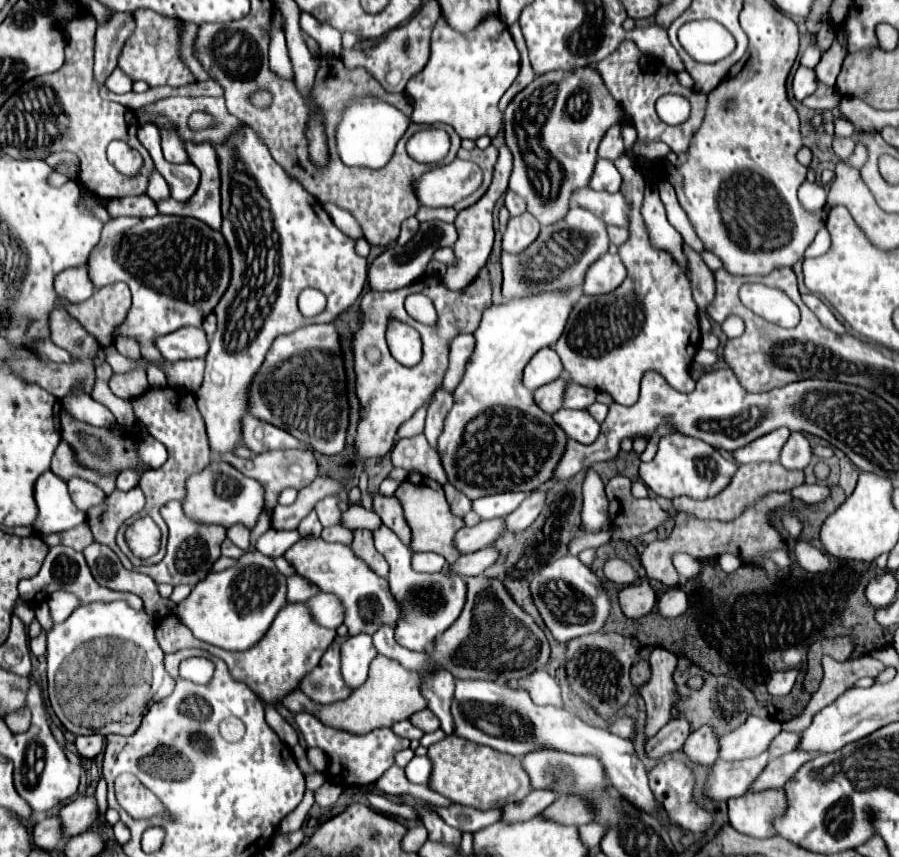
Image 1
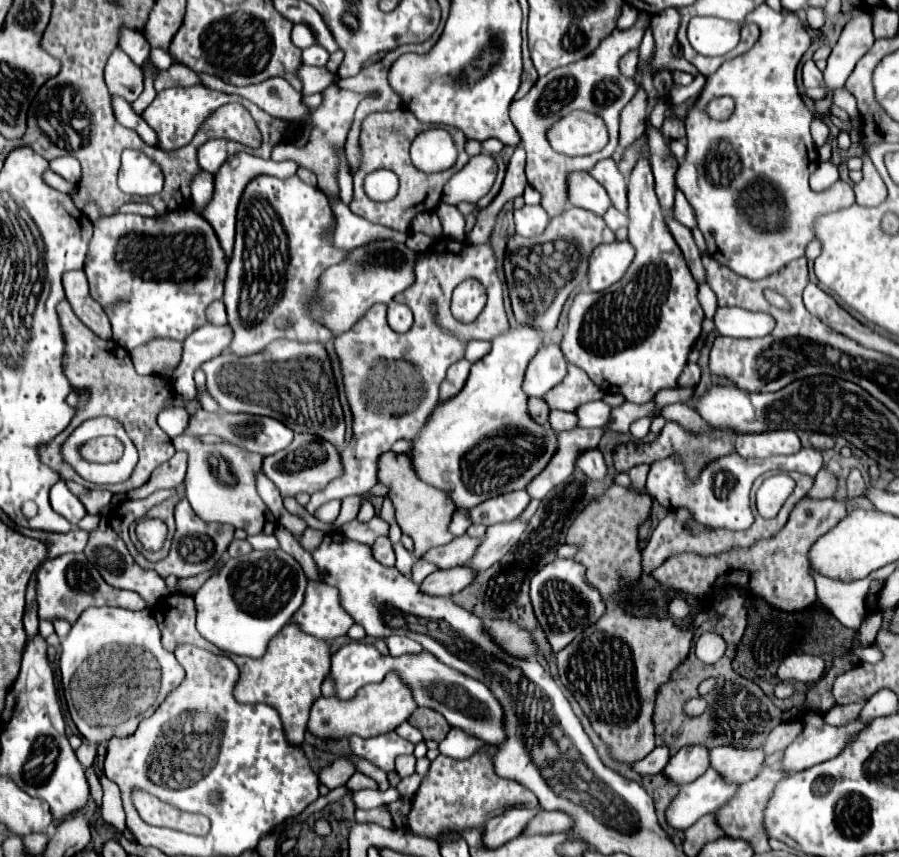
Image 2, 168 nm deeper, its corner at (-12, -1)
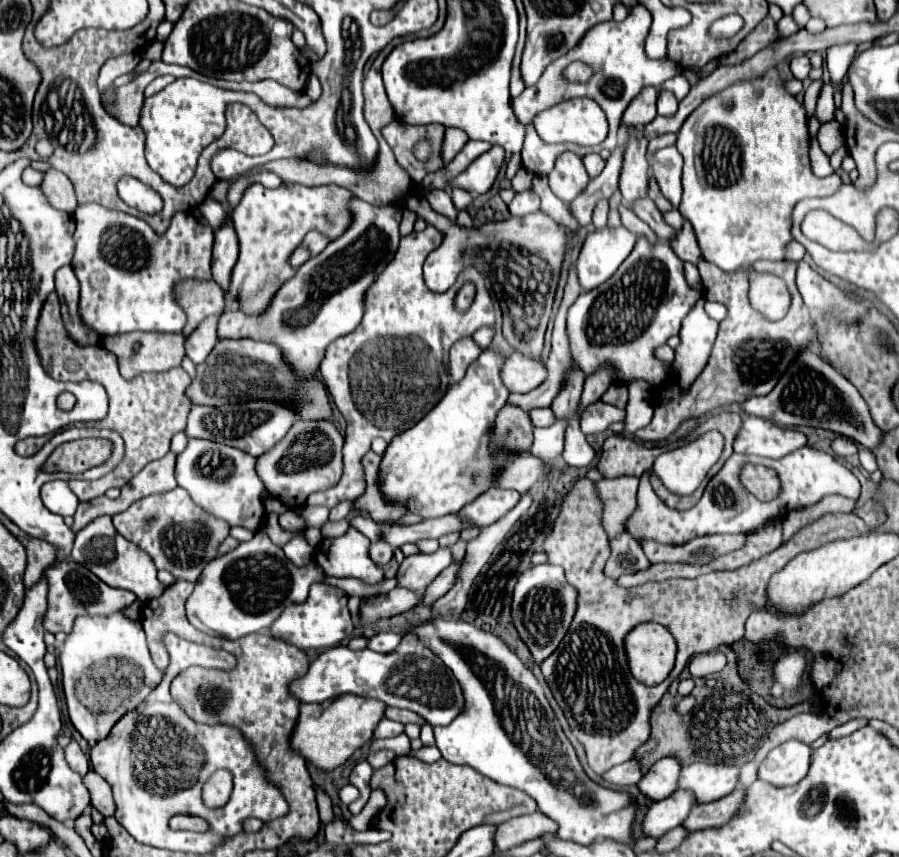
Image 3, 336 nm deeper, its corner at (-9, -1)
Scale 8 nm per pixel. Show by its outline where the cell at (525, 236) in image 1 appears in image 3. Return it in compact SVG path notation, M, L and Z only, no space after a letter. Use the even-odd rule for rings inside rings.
M533 190L517 192L509 204L509 212L513 216L525 216L531 212L539 212L539 196Z

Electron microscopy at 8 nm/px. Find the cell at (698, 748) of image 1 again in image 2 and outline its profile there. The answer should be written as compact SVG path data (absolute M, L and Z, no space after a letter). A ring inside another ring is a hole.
M684 746L666 764L664 774L676 784L694 782L708 770L708 748L706 746Z

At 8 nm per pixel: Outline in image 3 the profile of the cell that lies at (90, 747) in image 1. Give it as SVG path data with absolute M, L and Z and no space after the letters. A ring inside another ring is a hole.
M71 740L69 746L65 748L65 758L67 758L71 770L75 770L77 774L85 776L89 772L89 760L87 760L87 756L83 754L83 750L79 748L79 744L75 740Z

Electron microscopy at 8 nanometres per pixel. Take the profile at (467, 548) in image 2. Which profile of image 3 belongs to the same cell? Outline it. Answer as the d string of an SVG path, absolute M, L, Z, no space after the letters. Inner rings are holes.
M439 548L435 554L415 554L415 556L407 556L403 560L401 568L395 574L397 586L405 586L407 590L425 590L427 584L433 582L449 564L451 564L451 550L449 548Z

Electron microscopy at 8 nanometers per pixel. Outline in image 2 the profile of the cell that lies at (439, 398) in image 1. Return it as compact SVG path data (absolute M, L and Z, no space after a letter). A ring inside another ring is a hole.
M460 360L460 362L452 364L450 370L448 370L446 380L444 380L442 386L440 386L440 398L438 398L438 404L444 404L444 402L448 402L450 398L454 398L454 396L464 388L468 374L470 374L470 362Z

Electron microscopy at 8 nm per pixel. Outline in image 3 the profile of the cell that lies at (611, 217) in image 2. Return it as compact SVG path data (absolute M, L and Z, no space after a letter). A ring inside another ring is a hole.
M607 200L597 202L597 206L593 208L593 226L595 228L605 228L607 226L607 212L609 212Z

